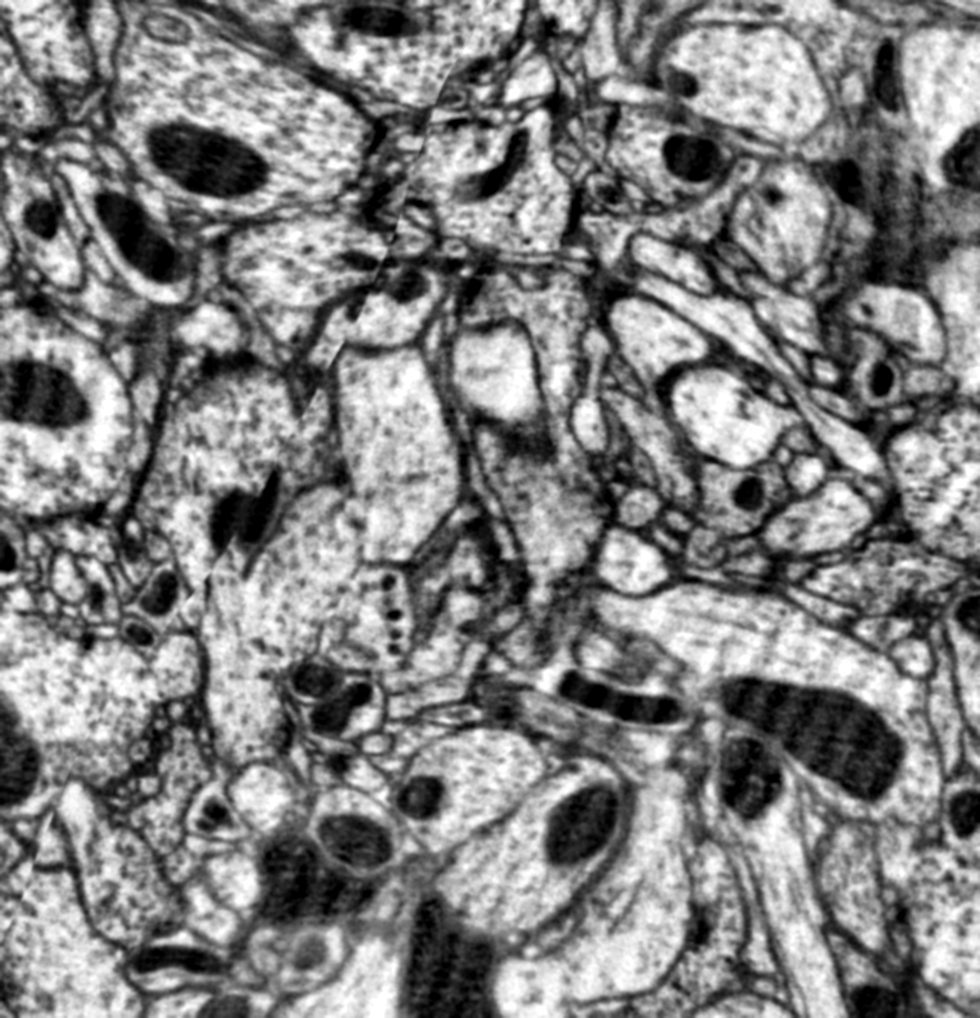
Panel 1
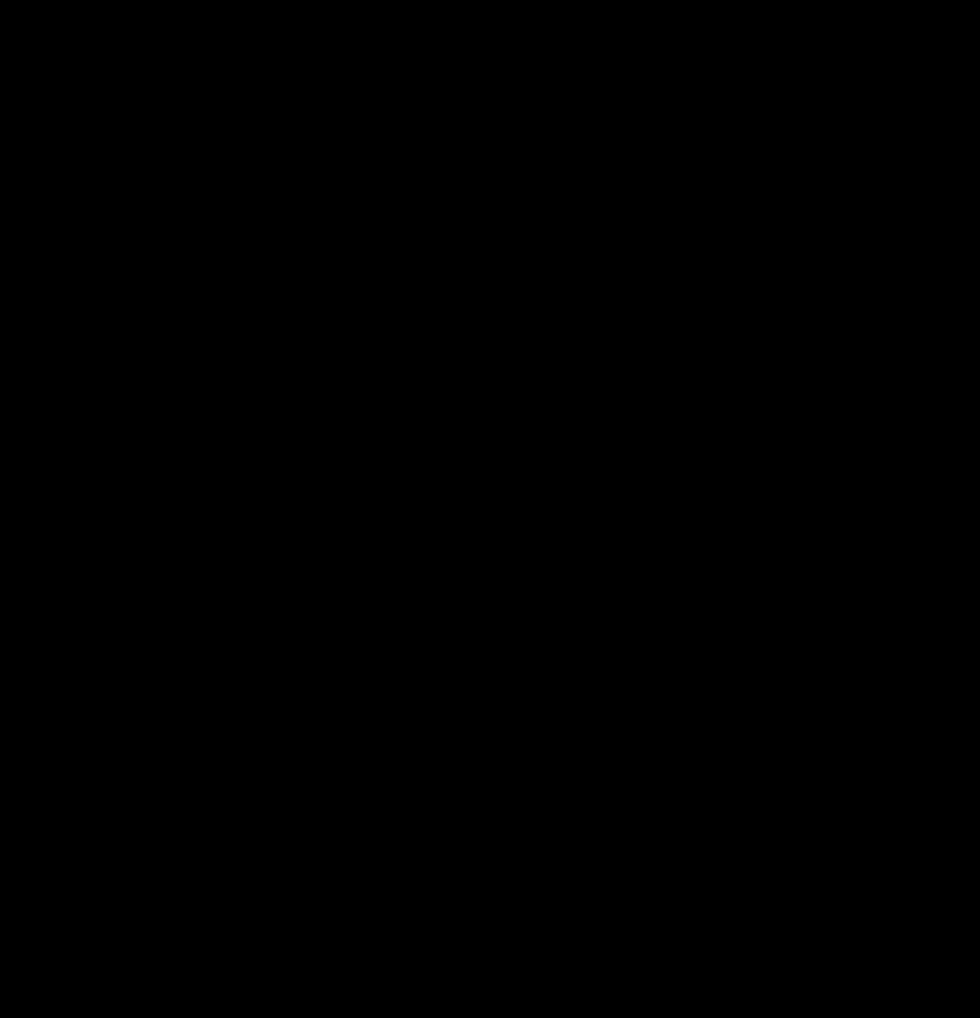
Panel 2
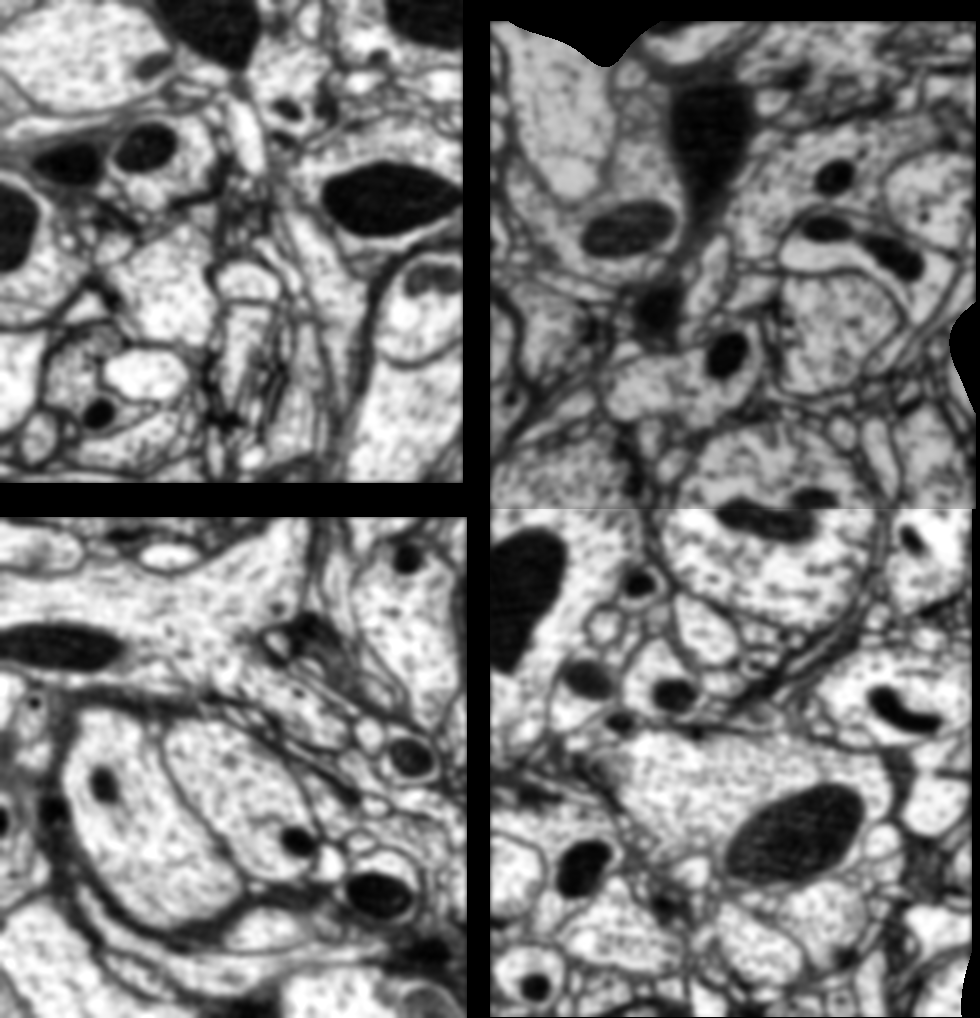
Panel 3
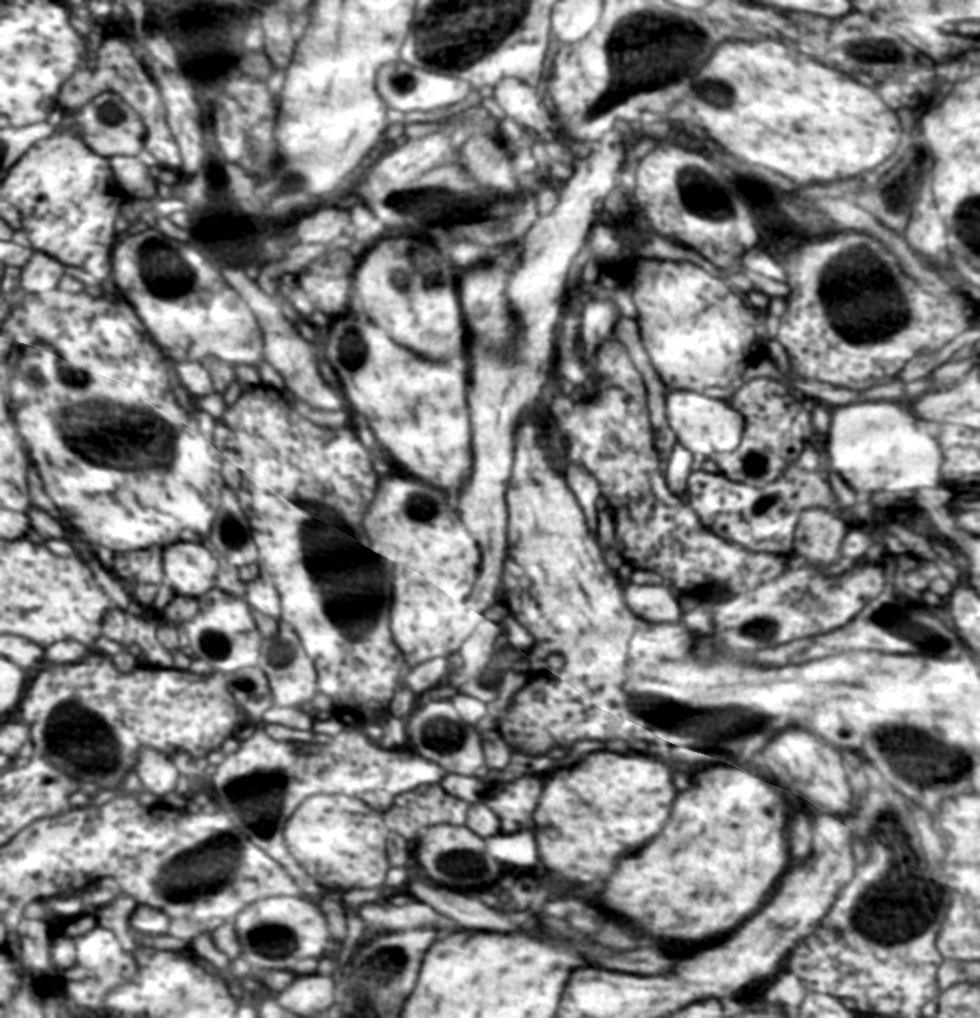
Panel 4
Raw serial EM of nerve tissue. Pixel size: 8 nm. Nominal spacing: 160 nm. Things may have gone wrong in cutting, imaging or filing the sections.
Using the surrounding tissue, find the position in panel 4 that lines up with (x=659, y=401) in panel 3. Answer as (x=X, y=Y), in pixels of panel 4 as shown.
(x=215, y=331)

